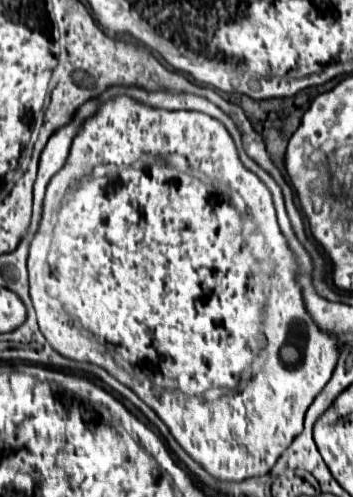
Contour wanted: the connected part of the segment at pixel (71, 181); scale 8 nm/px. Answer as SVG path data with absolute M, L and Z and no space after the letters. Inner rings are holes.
M125 95L103 103L97 115L83 123L71 145L67 167L63 167L47 187L43 219L35 241L30 244L27 268L39 327L49 345L69 359L101 365L113 377L123 381L159 415L185 451L203 465L207 473L223 481L243 481L271 471L281 453L303 431L305 411L327 385L337 363L337 339L321 333L303 307L301 293L295 283L297 265L277 227L271 193L259 177L241 165L227 129L217 119L209 119L209 115L203 113L151 109ZM287 345L299 351L297 359L291 359L291 363L281 359L281 349Z

